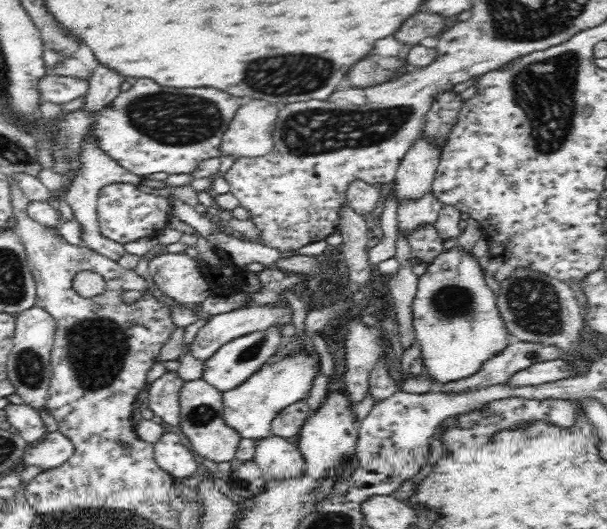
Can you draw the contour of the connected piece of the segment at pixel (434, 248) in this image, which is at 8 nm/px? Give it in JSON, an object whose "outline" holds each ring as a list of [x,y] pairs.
{"outline":[[[422,223],[412,233],[408,233],[411,254],[418,262],[431,262],[444,250],[445,240],[436,229],[435,223]]]}

